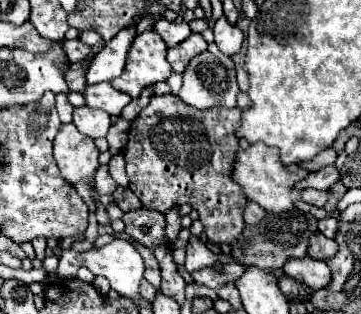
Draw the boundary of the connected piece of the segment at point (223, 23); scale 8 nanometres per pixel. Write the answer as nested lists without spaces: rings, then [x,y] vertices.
[[[220,17],[216,23],[214,23],[214,35],[216,35],[216,45],[218,49],[232,57],[234,53],[240,51],[240,45],[242,45],[242,31],[236,27],[236,25],[230,25],[226,17]]]

